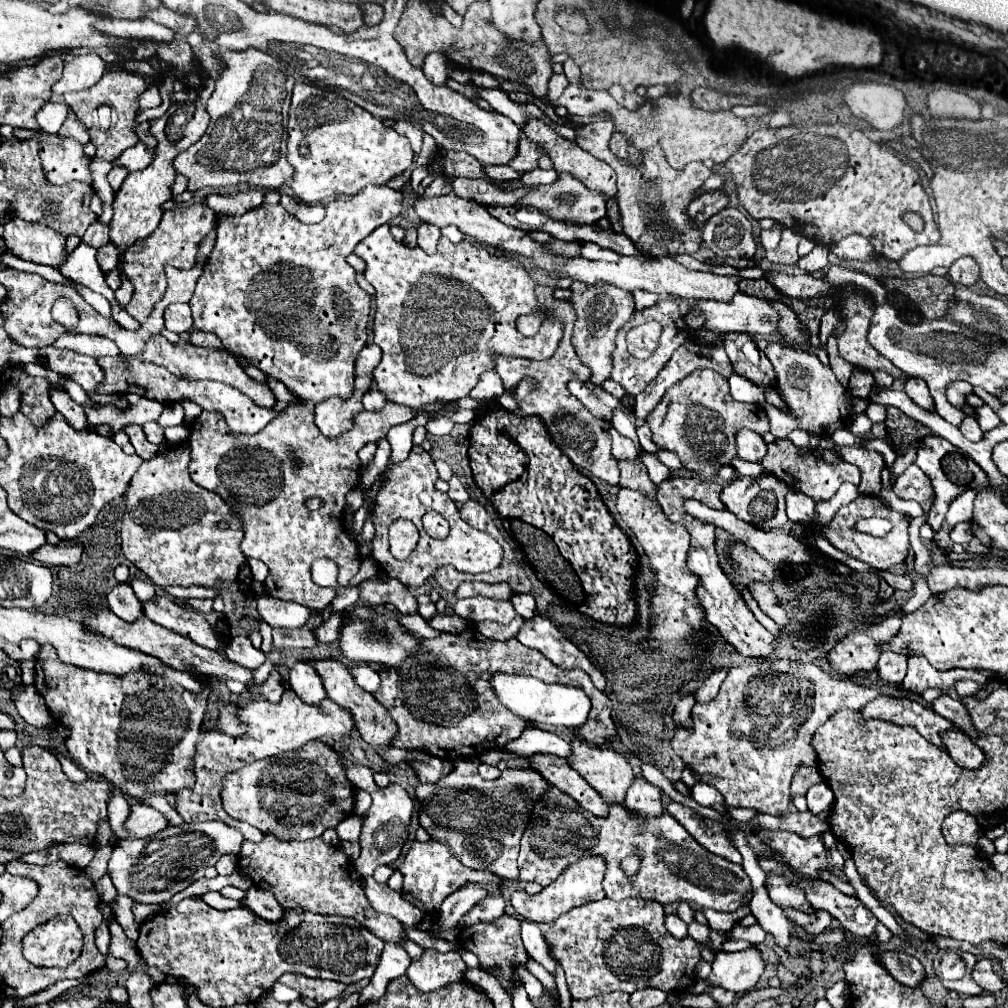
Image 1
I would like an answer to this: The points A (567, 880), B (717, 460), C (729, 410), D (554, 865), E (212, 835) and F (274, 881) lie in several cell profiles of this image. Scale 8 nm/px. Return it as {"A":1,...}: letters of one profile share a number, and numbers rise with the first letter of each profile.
{"A":1,"B":2,"C":2,"D":3,"E":4,"F":5}

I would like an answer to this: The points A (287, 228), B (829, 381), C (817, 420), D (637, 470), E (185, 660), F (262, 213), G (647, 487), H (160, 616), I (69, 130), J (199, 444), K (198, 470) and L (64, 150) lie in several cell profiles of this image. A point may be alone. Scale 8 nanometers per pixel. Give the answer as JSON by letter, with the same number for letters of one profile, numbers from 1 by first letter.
{"A":1,"B":2,"C":2,"D":3,"E":4,"F":1,"G":3,"H":5,"I":6,"J":7,"K":7,"L":8}

